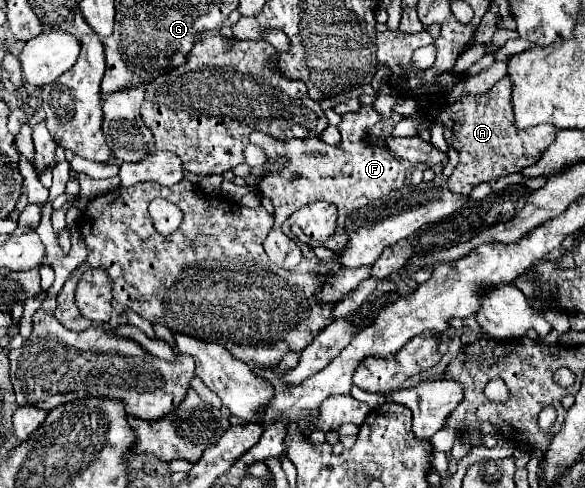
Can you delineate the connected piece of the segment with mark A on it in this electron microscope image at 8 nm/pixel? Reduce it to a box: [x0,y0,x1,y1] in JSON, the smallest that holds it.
[423,77,557,193]

